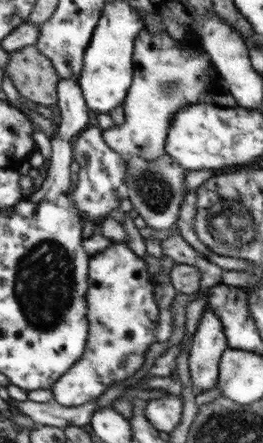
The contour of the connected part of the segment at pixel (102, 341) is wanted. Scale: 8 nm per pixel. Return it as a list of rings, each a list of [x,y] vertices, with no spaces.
[[[113,242],[92,254],[92,265],[87,265],[88,353],[84,353],[84,357],[72,364],[52,385],[55,403],[62,407],[88,404],[108,387],[138,372],[144,363],[144,351],[156,341],[159,309],[154,301],[153,284],[145,261],[124,242]]]

